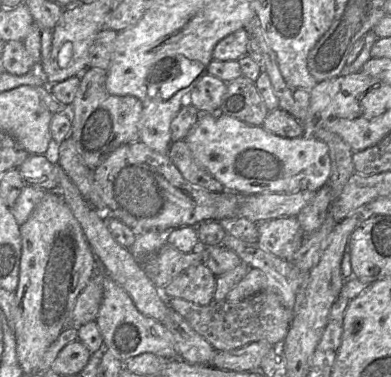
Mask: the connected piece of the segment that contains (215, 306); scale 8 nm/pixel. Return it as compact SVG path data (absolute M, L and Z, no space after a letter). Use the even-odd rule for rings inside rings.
M267 288L240 301L231 302L225 299L205 306L181 298L166 299L169 307L179 313L216 351L229 351L259 341L267 341L271 345L281 344L294 316L293 311L284 306L280 297Z

